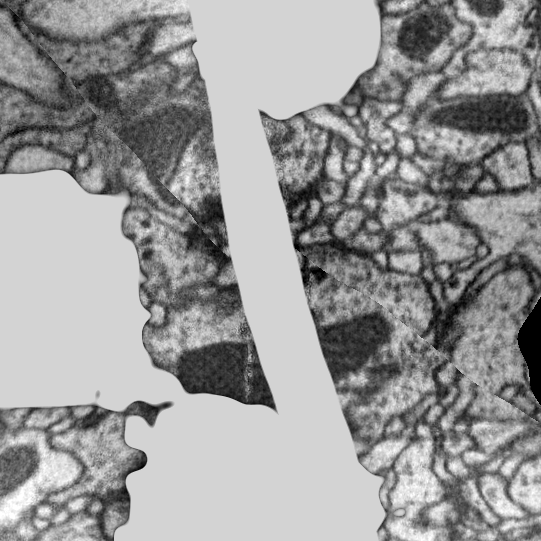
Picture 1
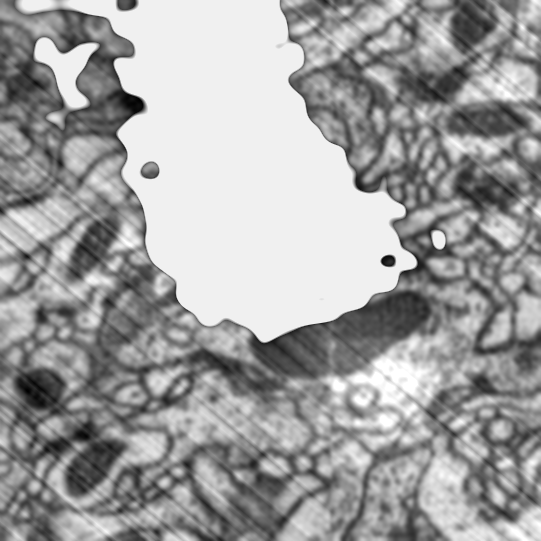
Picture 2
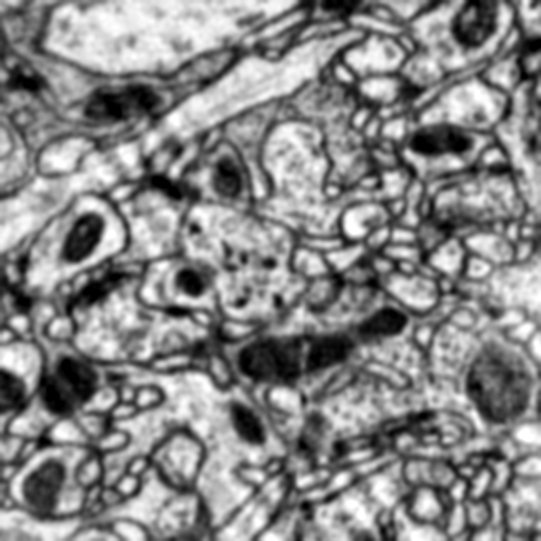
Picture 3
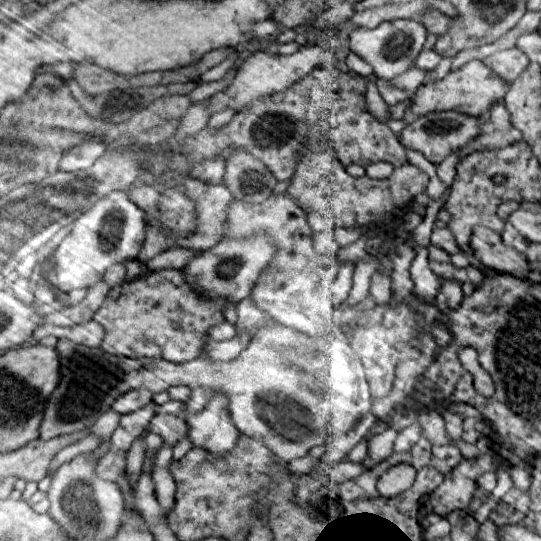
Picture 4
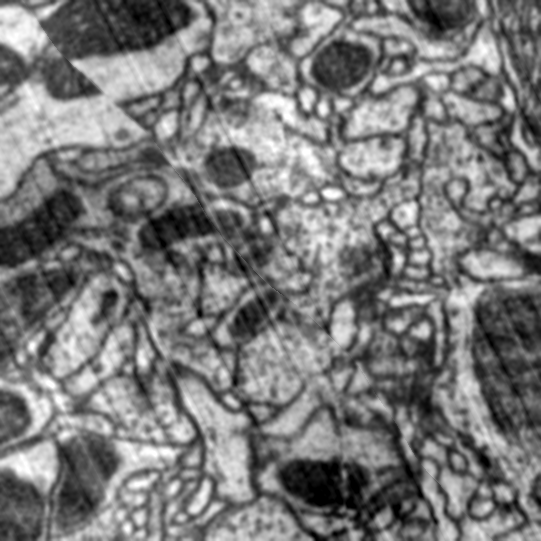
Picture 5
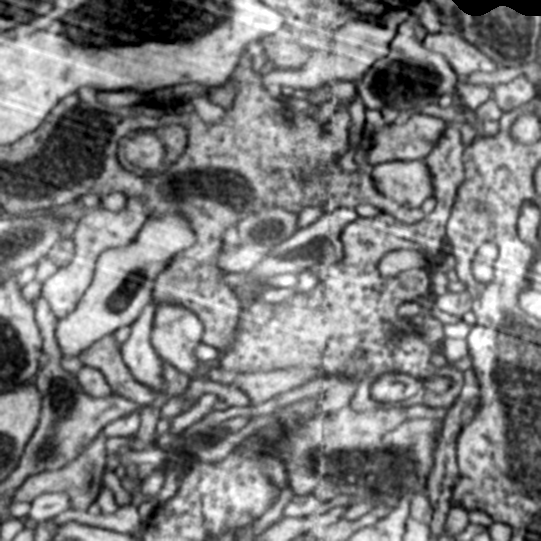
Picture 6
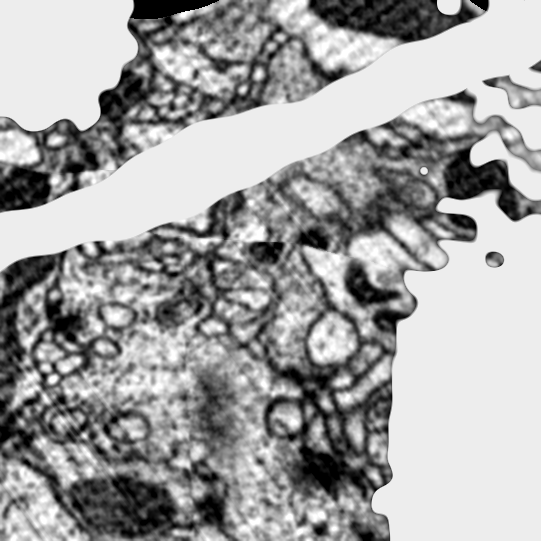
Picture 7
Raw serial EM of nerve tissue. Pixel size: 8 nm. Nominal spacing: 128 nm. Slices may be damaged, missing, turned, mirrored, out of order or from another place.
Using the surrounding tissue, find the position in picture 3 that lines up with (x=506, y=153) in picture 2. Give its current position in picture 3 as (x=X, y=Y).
(x=486, y=174)

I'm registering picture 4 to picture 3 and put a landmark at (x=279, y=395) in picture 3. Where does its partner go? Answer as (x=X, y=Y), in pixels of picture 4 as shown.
(x=310, y=384)

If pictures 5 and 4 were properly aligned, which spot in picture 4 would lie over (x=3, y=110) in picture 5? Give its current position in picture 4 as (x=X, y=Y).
(x=31, y=17)

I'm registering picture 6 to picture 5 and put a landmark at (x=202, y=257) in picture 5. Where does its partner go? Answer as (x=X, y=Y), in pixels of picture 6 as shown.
(x=212, y=218)

